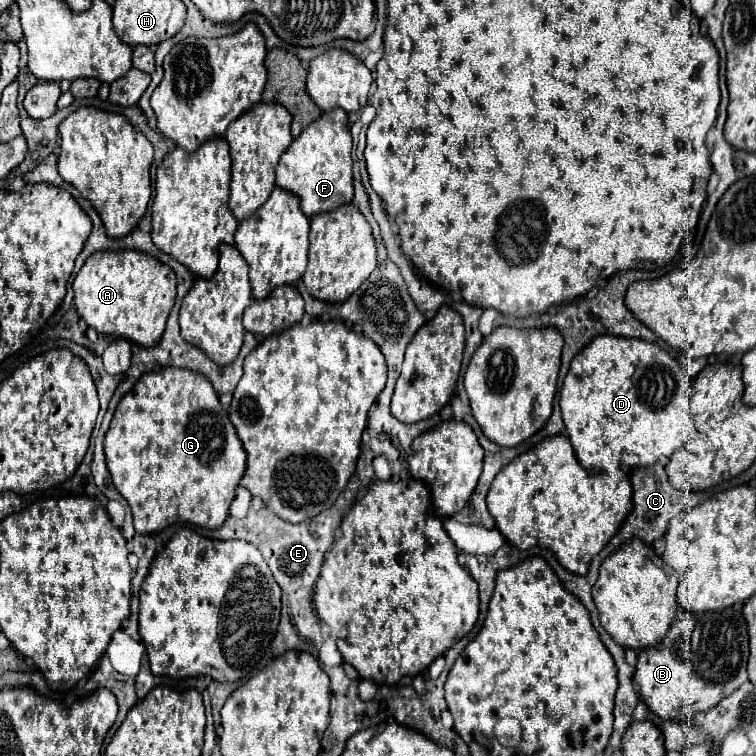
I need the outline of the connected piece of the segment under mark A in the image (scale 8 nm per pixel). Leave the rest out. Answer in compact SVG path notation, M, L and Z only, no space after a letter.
M139 250L95 252L73 282L79 316L97 332L125 338L139 346L159 342L169 312L175 304L175 272L157 258Z

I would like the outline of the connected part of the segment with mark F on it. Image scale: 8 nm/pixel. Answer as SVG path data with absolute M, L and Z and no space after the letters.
M337 108L323 112L315 122L311 122L281 154L275 168L277 186L293 190L301 198L301 208L305 216L325 214L341 204L353 200L353 160L351 160L351 134L347 112Z

